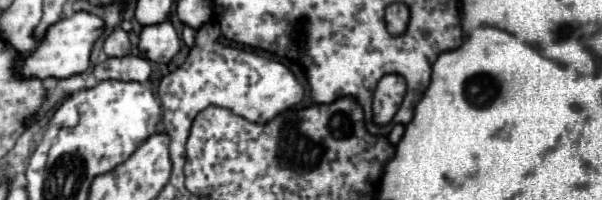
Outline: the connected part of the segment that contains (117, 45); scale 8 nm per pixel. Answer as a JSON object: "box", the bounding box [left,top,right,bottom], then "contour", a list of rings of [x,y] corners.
{"box":[104,28,130,56],"contour":[[[116,28],[104,42],[106,56],[124,56],[130,52],[130,40],[128,34],[122,28]]]}

